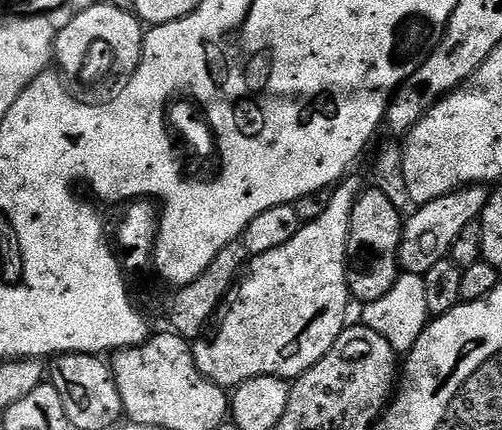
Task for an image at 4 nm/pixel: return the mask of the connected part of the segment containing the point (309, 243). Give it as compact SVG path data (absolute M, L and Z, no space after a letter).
M352 176L344 177L343 181L334 187L333 193L327 198L327 207L325 212L321 212L321 216L317 216L317 220L312 222L304 222L300 225L297 236L293 236L293 240L288 240L286 244L281 244L281 248L273 248L273 252L265 252L264 254L256 254L248 261L245 267L245 273L240 277L237 285L233 290L233 297L230 299L229 305L222 311L221 317L218 319L219 331L216 332L215 338L211 338L208 342L199 340L194 343L195 363L204 378L208 378L213 384L224 388L234 388L245 384L245 380L253 380L257 376L277 376L278 378L286 378L294 380L300 378L309 368L313 368L313 364L317 364L317 360L321 360L321 356L325 356L325 352L329 352L329 348L333 348L333 344L341 336L341 332L348 325L347 319L347 302L349 303L349 291L347 289L347 241L349 240L349 220L353 216L353 204L359 199L359 195L363 193L365 186Z

